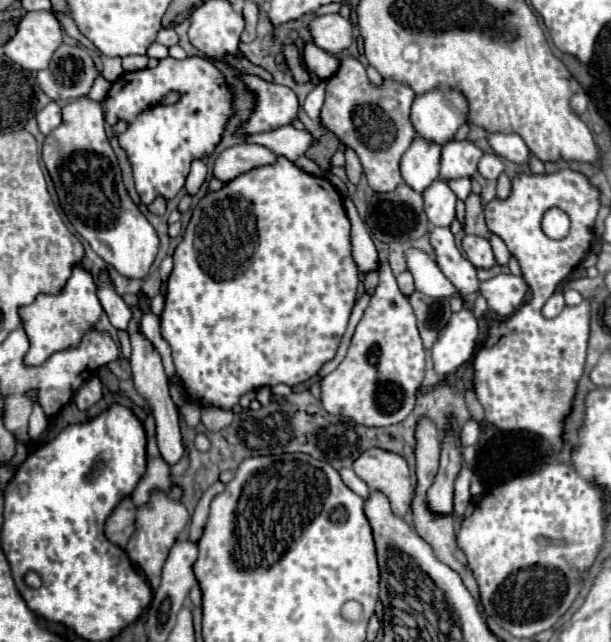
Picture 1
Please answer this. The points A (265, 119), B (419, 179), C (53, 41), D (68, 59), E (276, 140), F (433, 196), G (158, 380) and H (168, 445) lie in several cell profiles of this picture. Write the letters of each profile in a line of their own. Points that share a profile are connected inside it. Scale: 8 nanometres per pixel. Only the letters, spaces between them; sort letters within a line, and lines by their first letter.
A
B
C
D
E
F
G H

